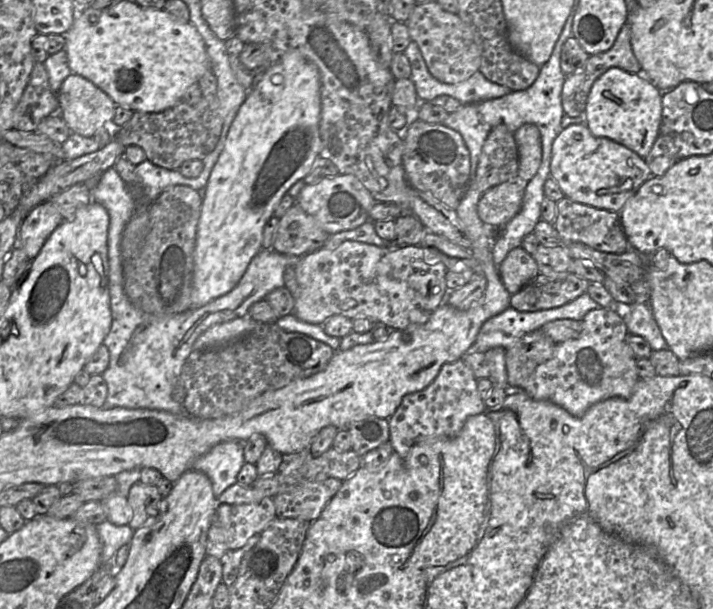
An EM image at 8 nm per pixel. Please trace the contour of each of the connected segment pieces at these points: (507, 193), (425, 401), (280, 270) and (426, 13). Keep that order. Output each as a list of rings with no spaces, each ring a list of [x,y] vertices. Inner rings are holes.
[[[521,178],[504,182],[484,192],[477,204],[477,214],[489,227],[502,228],[520,210],[527,181]]]
[[[463,359],[444,364],[436,378],[425,389],[403,397],[395,413],[388,419],[390,443],[402,459],[413,445],[428,440],[452,438],[463,428],[466,420],[487,408],[479,396],[477,380]]]
[[[114,167],[107,169],[101,176],[97,186],[91,190],[93,201],[101,204],[109,213],[110,222],[108,230],[108,262],[109,262],[109,294],[112,314],[110,332],[103,341],[109,350],[109,366],[101,374],[107,385],[107,398],[101,409],[116,407],[128,409],[154,409],[167,411],[173,414],[186,414],[183,405],[174,401],[172,390],[177,381],[186,359],[193,351],[197,338],[213,325],[228,322],[235,318],[248,316],[249,308],[264,298],[273,290],[284,287],[284,272],[287,267],[296,266],[303,256],[282,255],[273,250],[261,250],[250,261],[244,275],[237,285],[227,294],[218,297],[206,305],[190,309],[184,313],[168,317],[156,317],[135,307],[124,291],[124,278],[122,266],[121,240],[125,226],[133,216],[137,203],[122,177]]]
[[[438,2],[417,3],[406,24],[411,40],[417,43],[429,72],[438,81],[456,84],[479,71],[480,42],[457,14],[444,10]]]

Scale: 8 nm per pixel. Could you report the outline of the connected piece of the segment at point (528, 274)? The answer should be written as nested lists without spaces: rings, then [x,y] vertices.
[[[521,247],[510,250],[499,266],[500,278],[511,295],[519,292],[539,273],[536,261]]]

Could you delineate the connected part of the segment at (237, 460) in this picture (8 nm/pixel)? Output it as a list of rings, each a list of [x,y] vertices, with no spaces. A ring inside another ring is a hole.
[[[227,441],[215,445],[192,464],[192,469],[202,472],[211,481],[216,498],[237,482],[237,475],[245,464],[243,442]]]

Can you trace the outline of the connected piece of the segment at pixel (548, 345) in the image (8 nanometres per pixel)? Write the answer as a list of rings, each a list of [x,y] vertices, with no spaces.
[[[541,330],[524,335],[516,344],[506,350],[505,365],[508,390],[523,389],[525,381],[533,374],[537,366],[551,359],[556,343]]]

